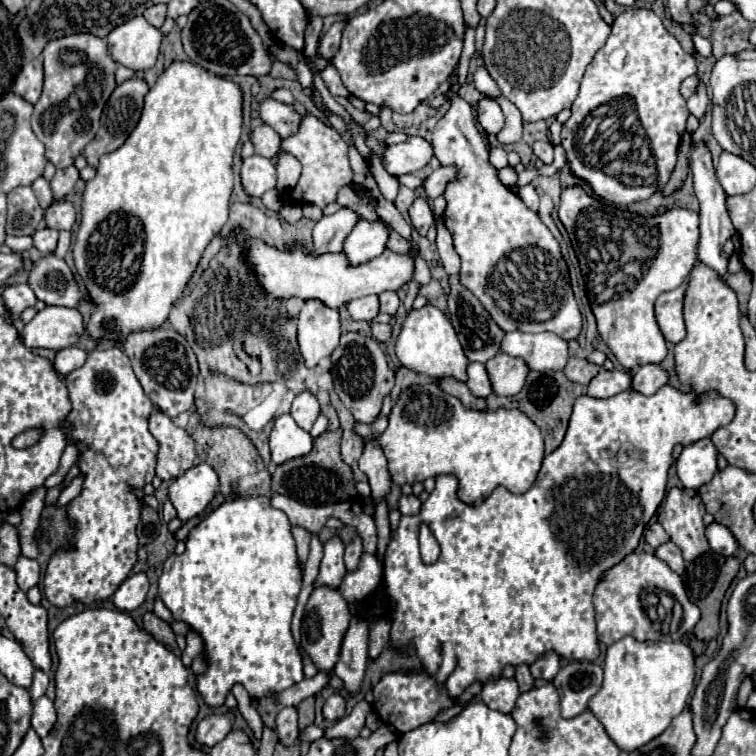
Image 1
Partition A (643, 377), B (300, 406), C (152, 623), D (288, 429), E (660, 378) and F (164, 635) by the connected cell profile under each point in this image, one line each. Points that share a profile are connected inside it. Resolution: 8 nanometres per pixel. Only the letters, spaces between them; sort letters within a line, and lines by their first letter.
A E
B
C F
D

